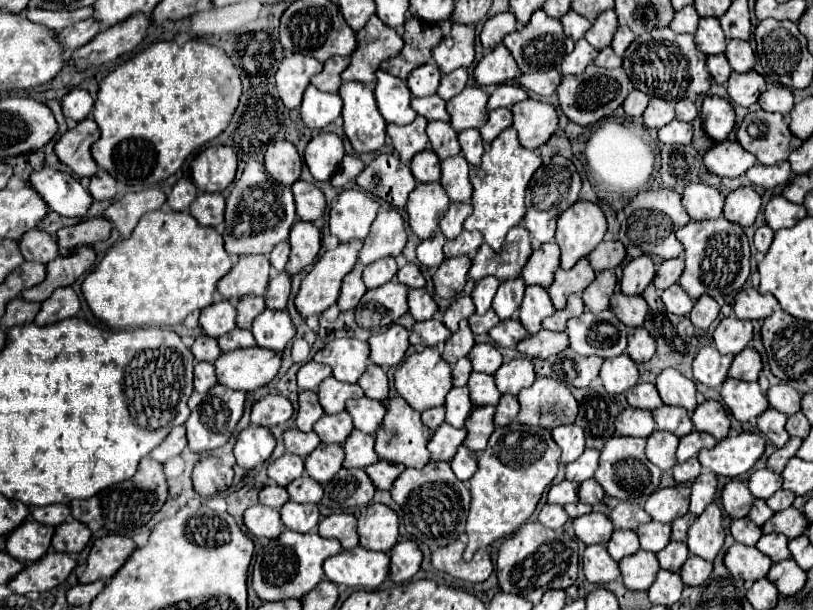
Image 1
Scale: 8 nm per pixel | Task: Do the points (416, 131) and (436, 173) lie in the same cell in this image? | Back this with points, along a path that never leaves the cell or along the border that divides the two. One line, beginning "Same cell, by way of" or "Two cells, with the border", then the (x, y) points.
Two cells, with the border (409, 164), (412, 162), (414, 155), (421, 153), (422, 151), (424, 151), (424, 149), (427, 149), (428, 147)

